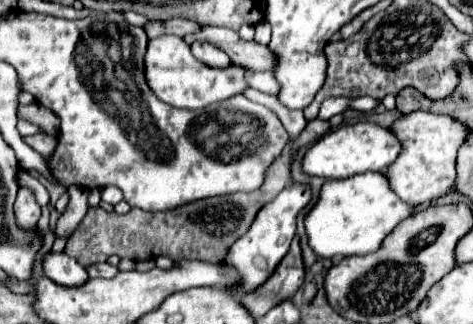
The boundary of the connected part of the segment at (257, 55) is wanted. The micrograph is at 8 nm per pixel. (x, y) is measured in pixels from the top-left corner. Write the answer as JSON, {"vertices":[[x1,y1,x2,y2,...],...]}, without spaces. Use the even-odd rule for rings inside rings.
{"vertices":[[203,27,199,33,188,34,184,41,191,45,195,39,205,39,215,47,221,47,233,63,241,63,253,71,275,71,277,55,257,41,243,41,235,31,223,27]]}

